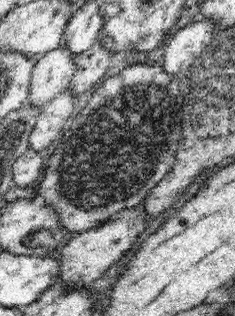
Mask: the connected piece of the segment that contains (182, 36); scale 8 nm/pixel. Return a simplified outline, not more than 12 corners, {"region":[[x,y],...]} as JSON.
{"region":[[210,18],[177,30],[163,49],[162,66],[186,70],[212,42]]}

